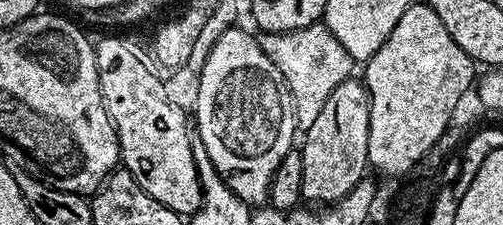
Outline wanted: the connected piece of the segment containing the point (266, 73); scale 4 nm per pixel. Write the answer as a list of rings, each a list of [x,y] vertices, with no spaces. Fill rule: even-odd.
[[[238,25],[226,28],[226,31],[216,41],[216,45],[212,45],[212,53],[208,53],[208,61],[204,61],[201,71],[197,72],[198,100],[194,103],[194,115],[198,118],[196,137],[202,142],[204,149],[208,149],[208,157],[212,157],[212,165],[216,165],[216,173],[228,185],[228,189],[232,189],[232,193],[236,193],[236,197],[240,197],[240,201],[249,203],[251,208],[258,209],[261,203],[265,204],[270,198],[270,186],[276,165],[280,165],[280,161],[284,161],[286,154],[295,146],[294,98],[280,73],[280,69],[276,69],[276,65],[272,65],[272,61],[268,61],[261,42],[257,38],[253,39],[248,32],[241,31],[240,28],[241,26]]]

